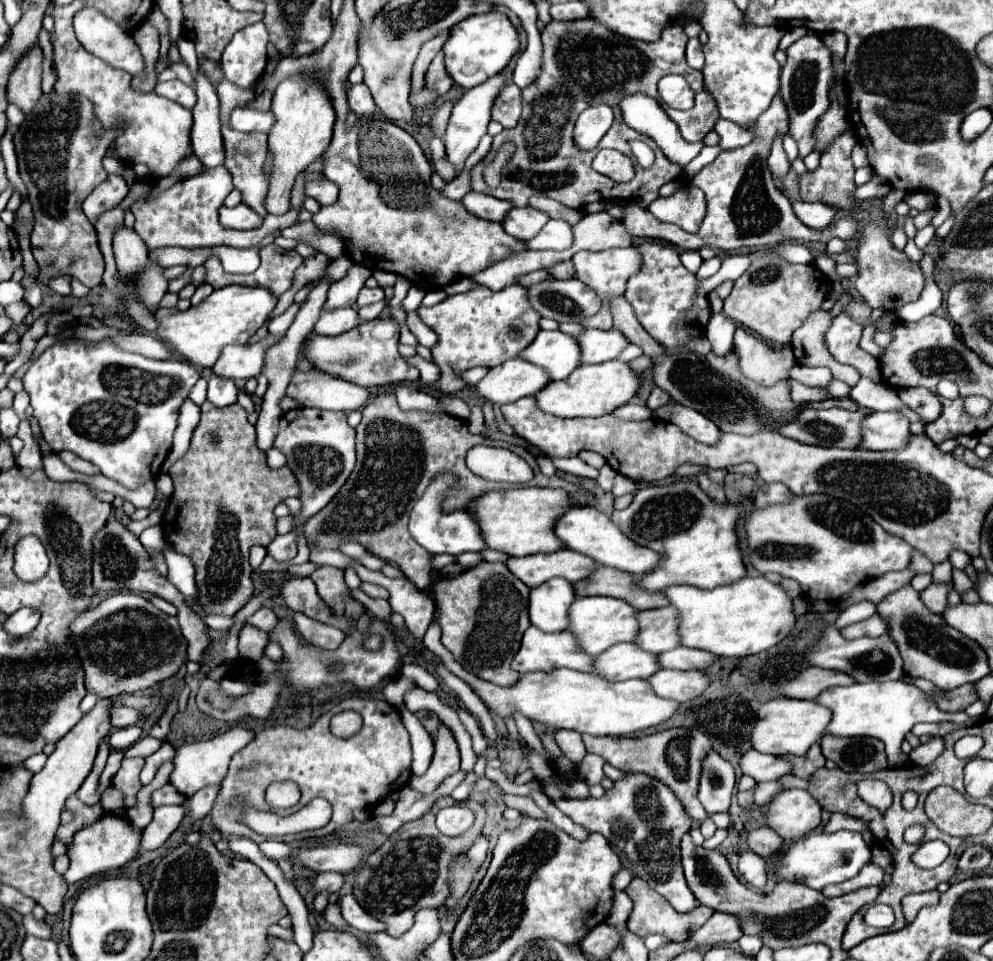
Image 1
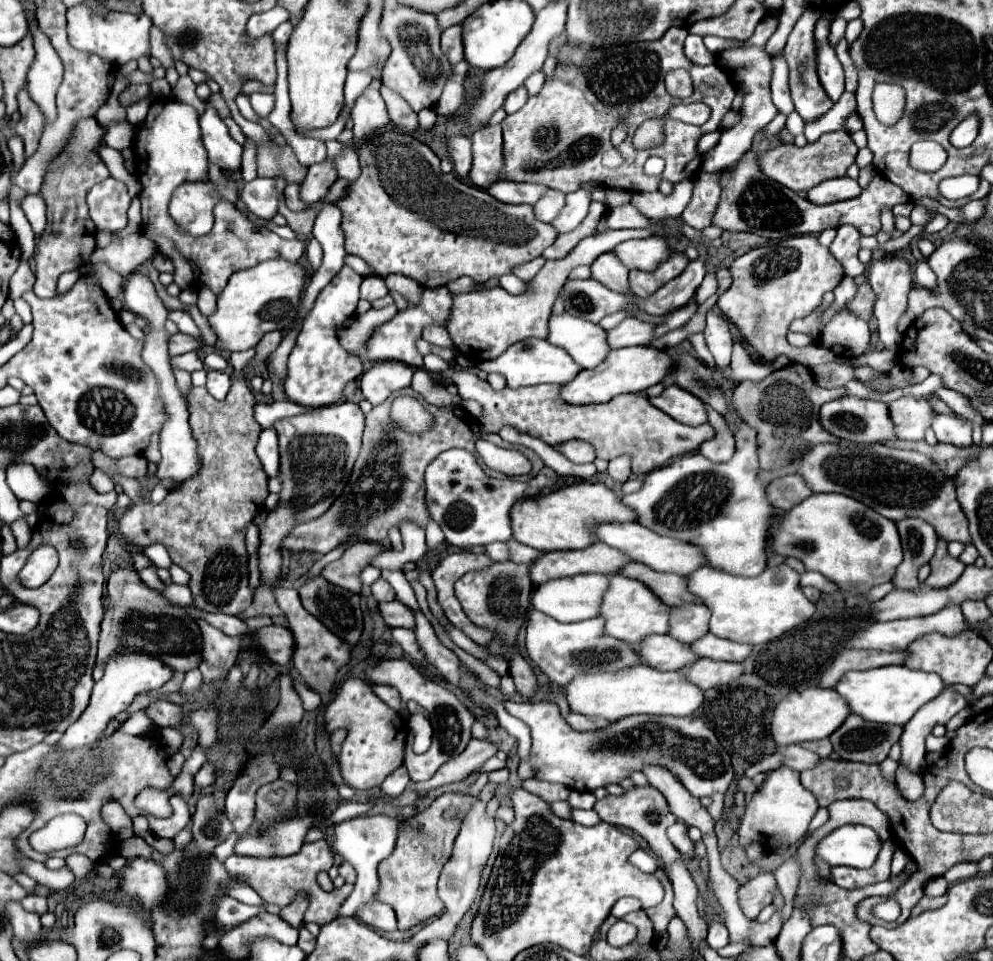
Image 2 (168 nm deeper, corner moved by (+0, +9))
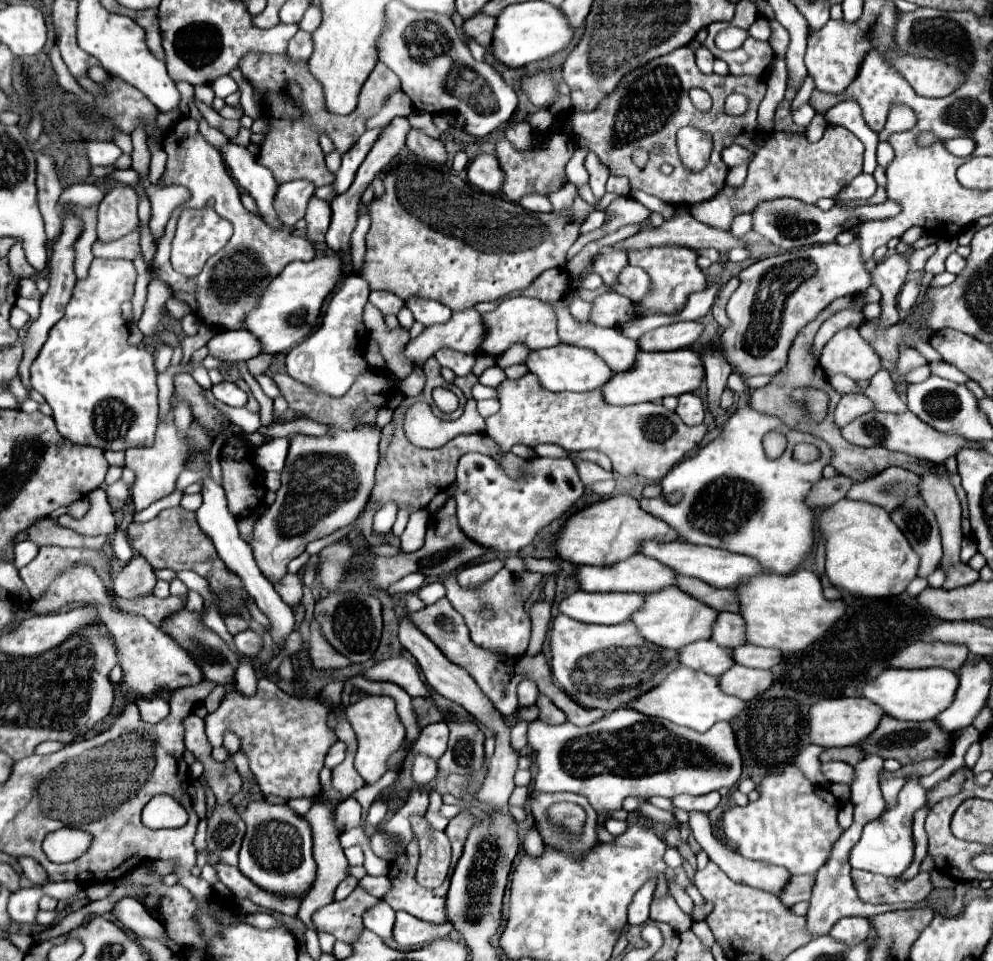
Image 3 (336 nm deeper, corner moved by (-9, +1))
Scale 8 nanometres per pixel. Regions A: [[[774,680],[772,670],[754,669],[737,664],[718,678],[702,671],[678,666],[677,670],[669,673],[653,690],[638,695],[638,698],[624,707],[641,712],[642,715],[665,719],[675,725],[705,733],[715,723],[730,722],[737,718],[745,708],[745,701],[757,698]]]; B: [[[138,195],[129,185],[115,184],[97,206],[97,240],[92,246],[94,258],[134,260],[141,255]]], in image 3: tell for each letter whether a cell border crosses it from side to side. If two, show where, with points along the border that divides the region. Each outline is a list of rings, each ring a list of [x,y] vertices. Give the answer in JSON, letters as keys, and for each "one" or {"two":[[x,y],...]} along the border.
{"A":{"two":[[717,678],[717,685],[722,691],[737,696],[744,701]]},"B":{"two":[[138,228],[114,240],[97,240]]}}

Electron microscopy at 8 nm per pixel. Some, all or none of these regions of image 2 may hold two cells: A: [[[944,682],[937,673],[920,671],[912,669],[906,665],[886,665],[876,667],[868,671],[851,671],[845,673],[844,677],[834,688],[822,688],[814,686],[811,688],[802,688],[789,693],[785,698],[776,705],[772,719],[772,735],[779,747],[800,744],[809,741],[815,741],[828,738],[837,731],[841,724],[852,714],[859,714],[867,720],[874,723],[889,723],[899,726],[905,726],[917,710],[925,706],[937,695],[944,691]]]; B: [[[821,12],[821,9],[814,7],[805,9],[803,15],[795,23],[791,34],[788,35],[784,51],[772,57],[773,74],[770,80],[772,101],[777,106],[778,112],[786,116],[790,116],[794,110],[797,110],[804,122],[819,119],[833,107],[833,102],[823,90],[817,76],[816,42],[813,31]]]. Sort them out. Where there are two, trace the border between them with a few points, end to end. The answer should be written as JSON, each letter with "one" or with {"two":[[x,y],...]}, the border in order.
{"A":{"two":[[833,688],[846,700],[851,714]]},"B":{"two":[[783,51],[789,71],[789,96],[794,109]]}}

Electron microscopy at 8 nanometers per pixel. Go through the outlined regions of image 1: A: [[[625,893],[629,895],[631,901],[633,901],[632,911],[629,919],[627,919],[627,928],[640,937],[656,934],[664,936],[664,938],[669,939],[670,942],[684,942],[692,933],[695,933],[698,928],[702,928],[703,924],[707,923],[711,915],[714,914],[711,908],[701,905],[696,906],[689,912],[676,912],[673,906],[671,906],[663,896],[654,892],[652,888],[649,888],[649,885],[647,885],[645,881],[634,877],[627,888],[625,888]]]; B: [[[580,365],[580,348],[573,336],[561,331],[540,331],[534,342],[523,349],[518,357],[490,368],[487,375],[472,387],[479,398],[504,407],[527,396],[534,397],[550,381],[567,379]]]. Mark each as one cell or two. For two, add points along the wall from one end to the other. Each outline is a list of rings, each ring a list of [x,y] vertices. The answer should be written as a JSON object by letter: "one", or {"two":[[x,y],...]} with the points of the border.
{"A":"one","B":{"two":[[518,357],[537,365],[550,380]]}}

